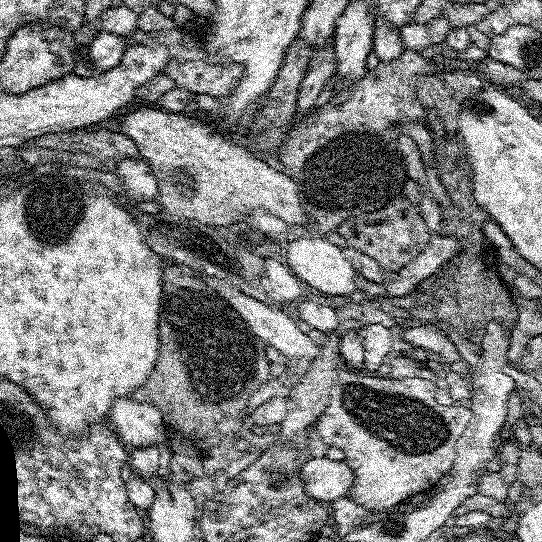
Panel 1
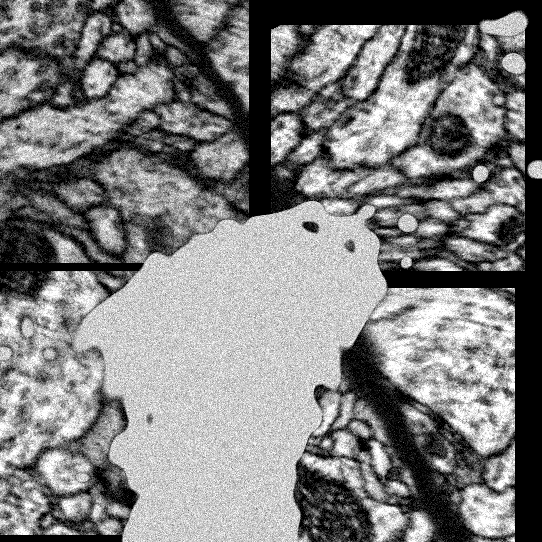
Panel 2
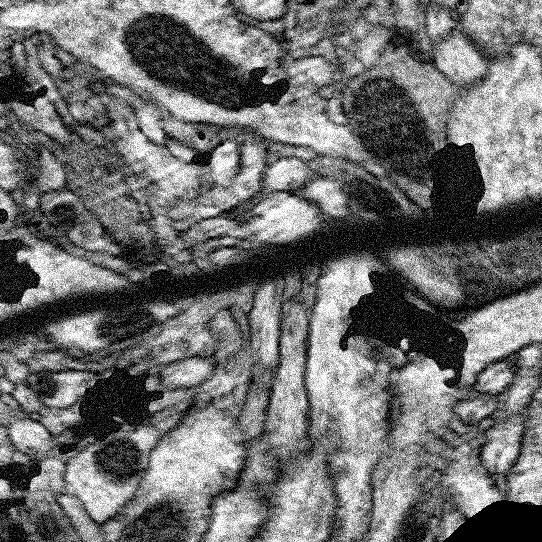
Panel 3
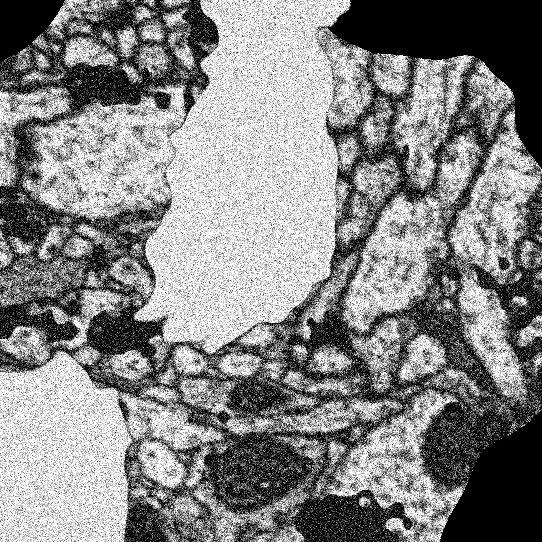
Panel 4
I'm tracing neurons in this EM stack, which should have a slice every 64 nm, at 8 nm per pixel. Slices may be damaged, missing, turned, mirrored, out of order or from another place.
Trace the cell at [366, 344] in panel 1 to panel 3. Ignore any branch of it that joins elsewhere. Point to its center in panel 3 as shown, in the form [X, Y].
[223, 163]

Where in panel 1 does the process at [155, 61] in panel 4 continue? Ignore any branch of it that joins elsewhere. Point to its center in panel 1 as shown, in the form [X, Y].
[496, 72]

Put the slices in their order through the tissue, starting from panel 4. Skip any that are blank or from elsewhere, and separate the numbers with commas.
4, 3, 2, 1

